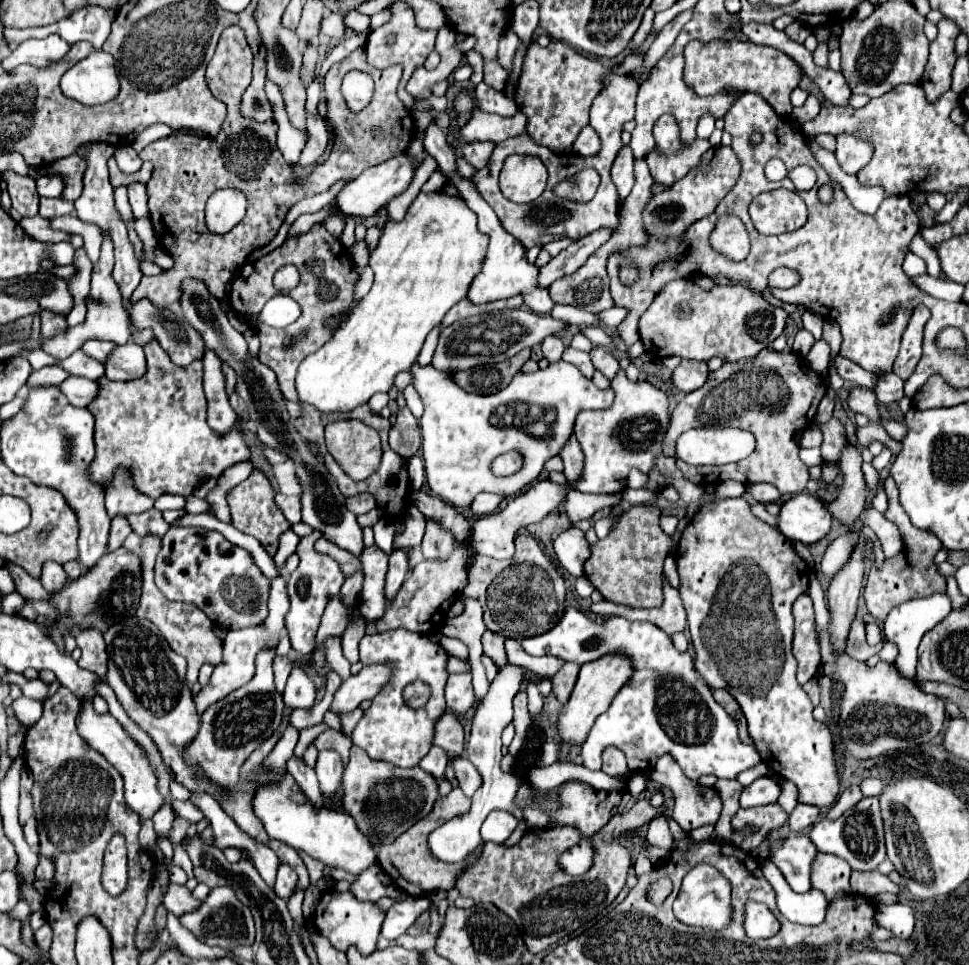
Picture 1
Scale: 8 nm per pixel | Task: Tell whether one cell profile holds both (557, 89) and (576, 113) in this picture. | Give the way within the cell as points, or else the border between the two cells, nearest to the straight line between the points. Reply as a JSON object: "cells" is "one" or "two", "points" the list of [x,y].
{"cells":"one","points":[[570,98]]}

